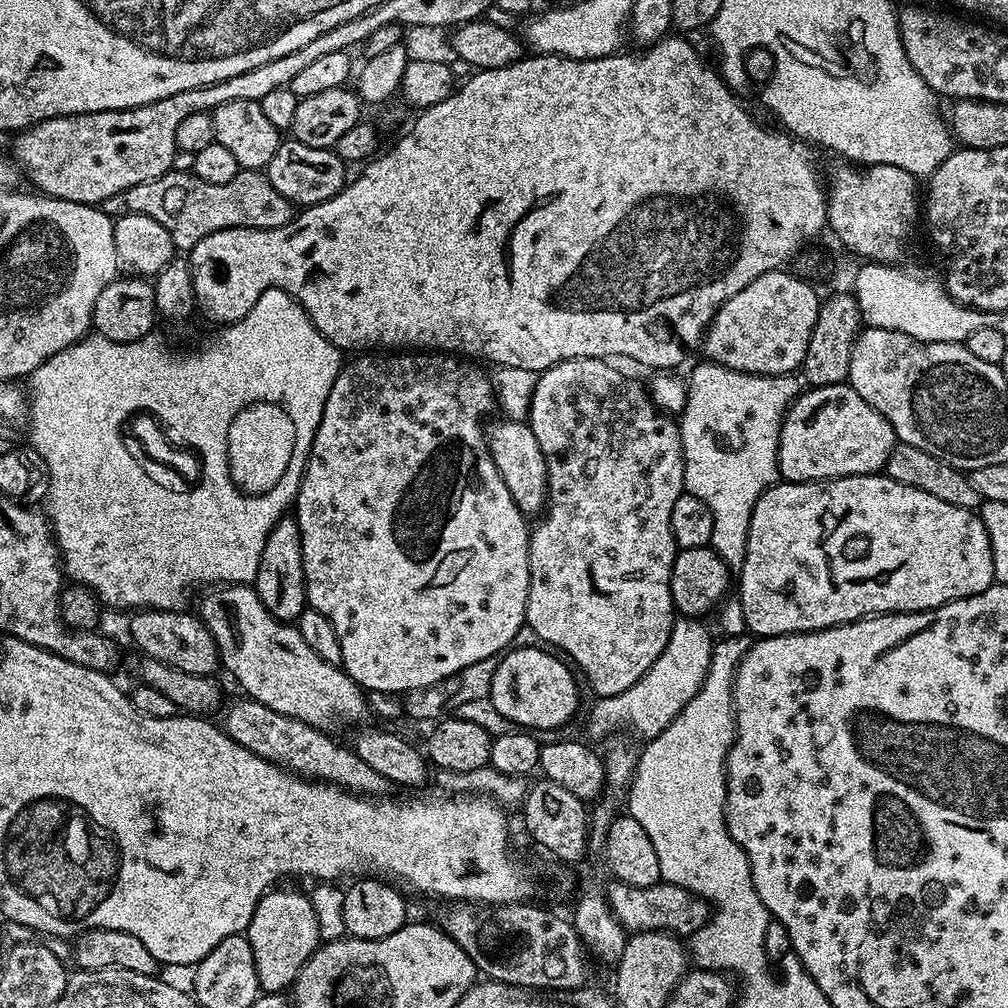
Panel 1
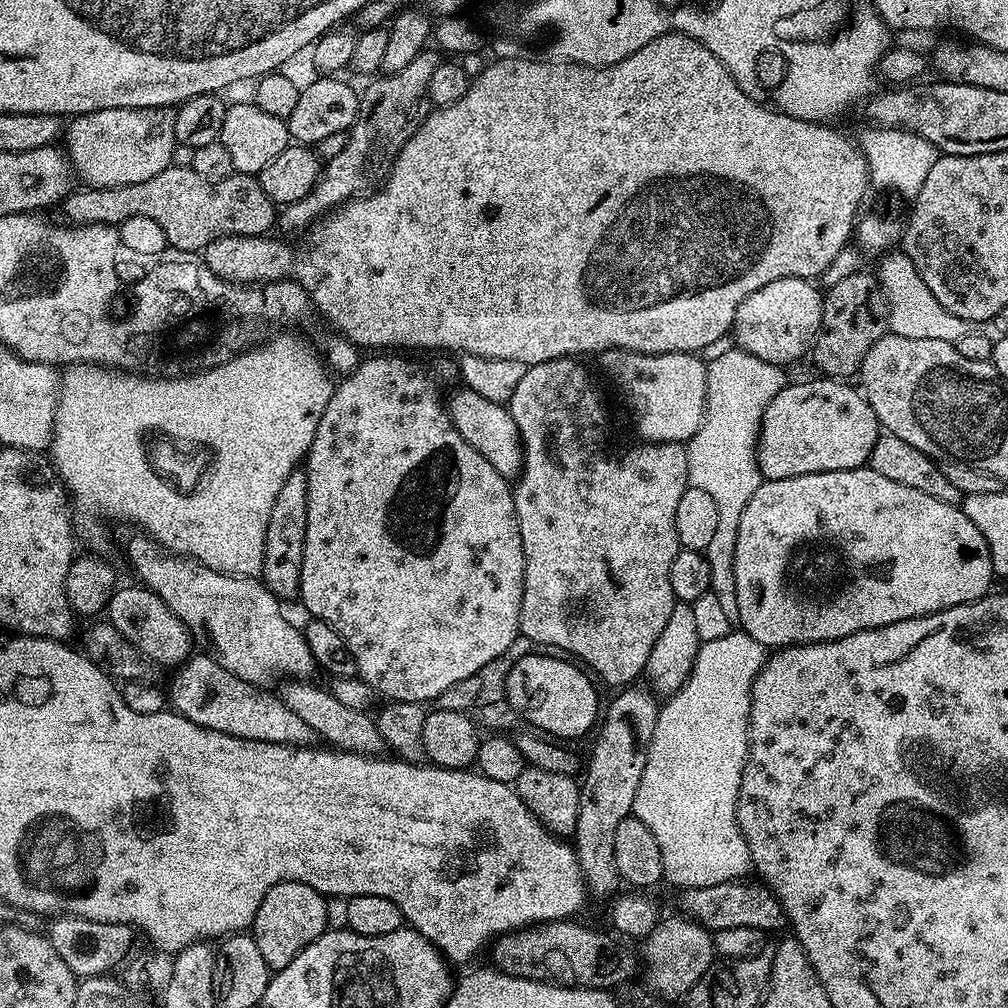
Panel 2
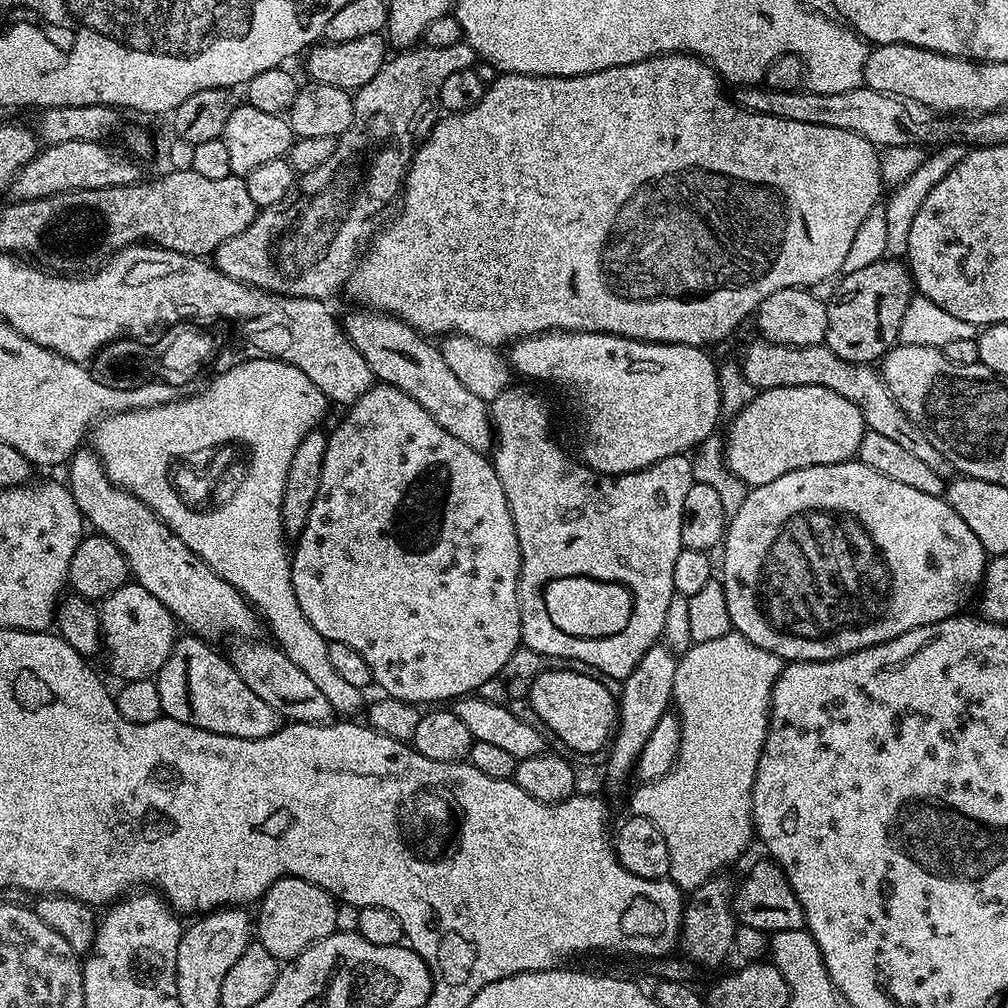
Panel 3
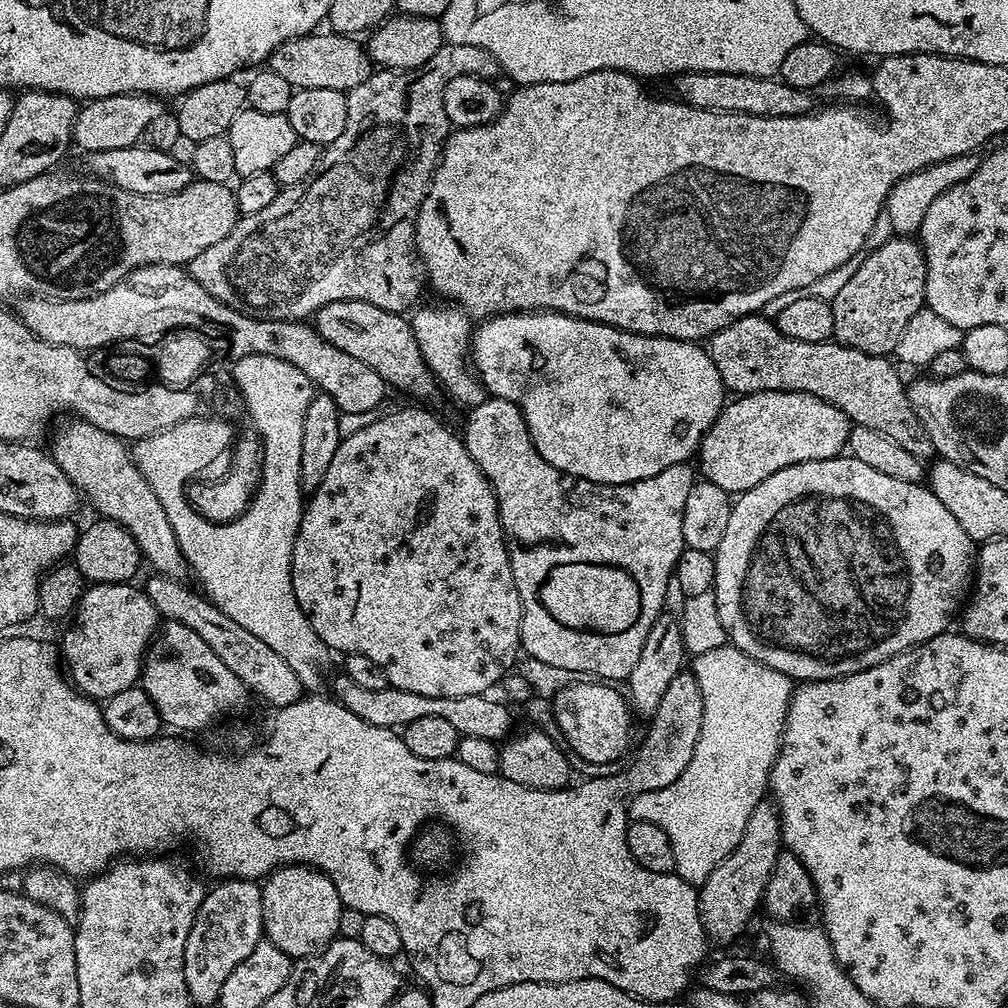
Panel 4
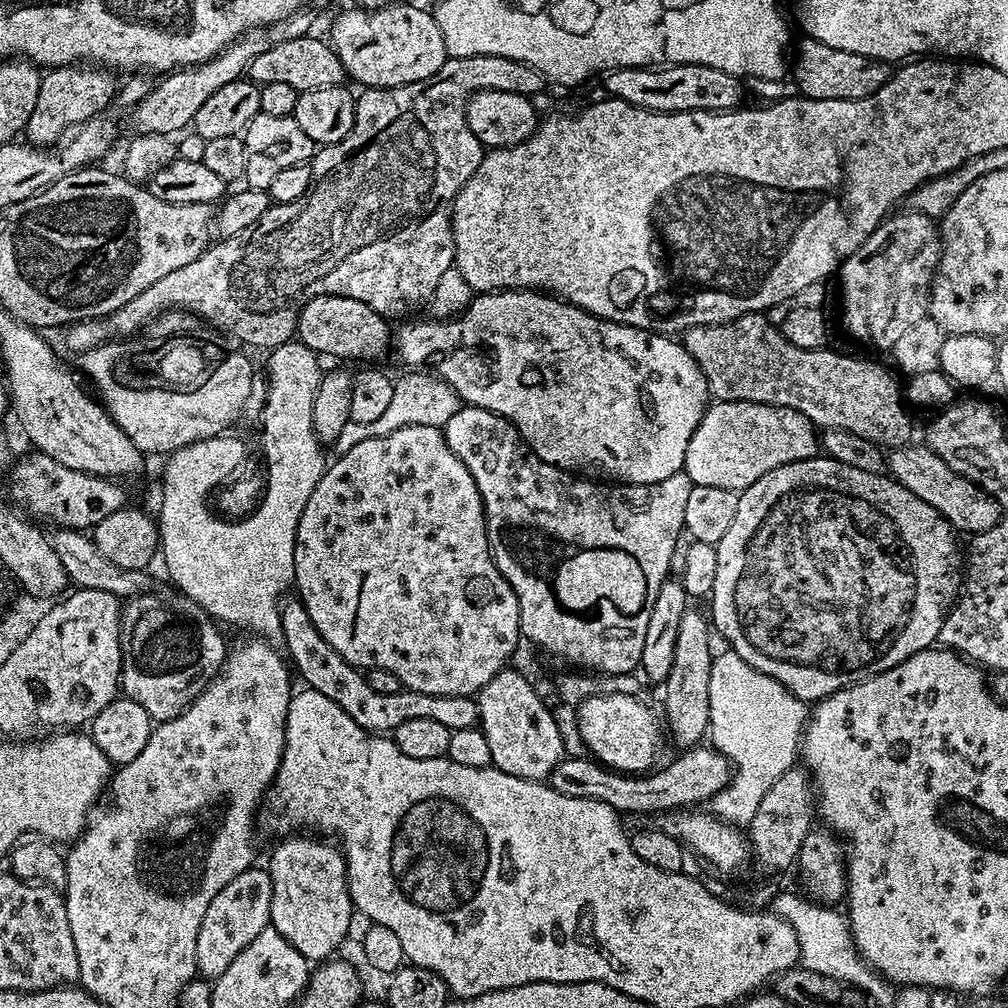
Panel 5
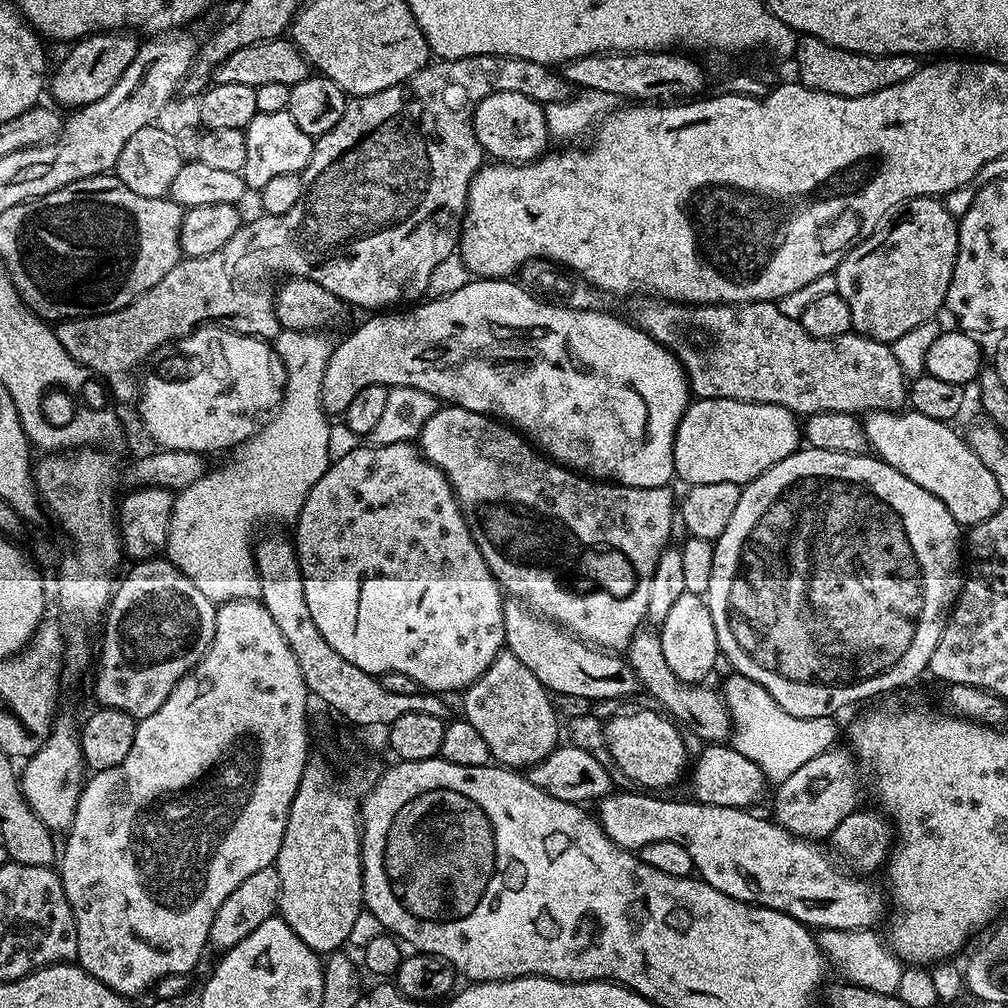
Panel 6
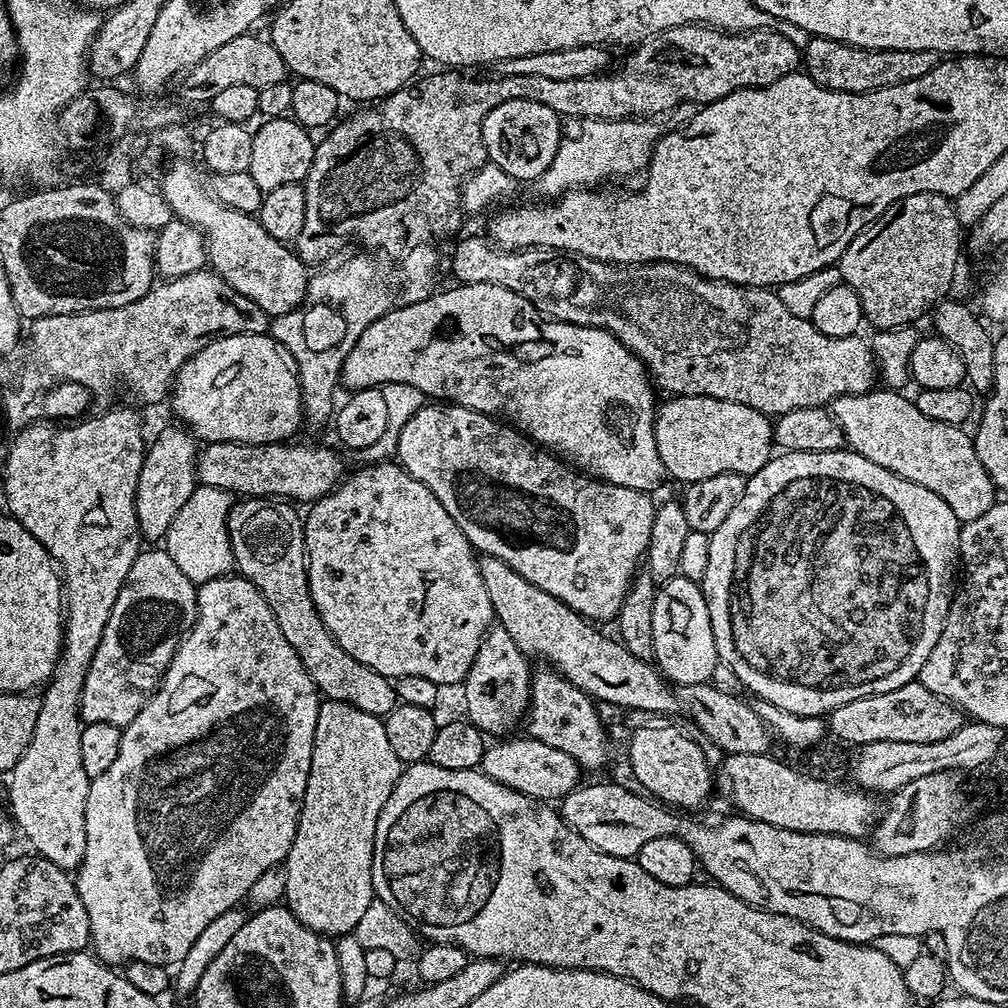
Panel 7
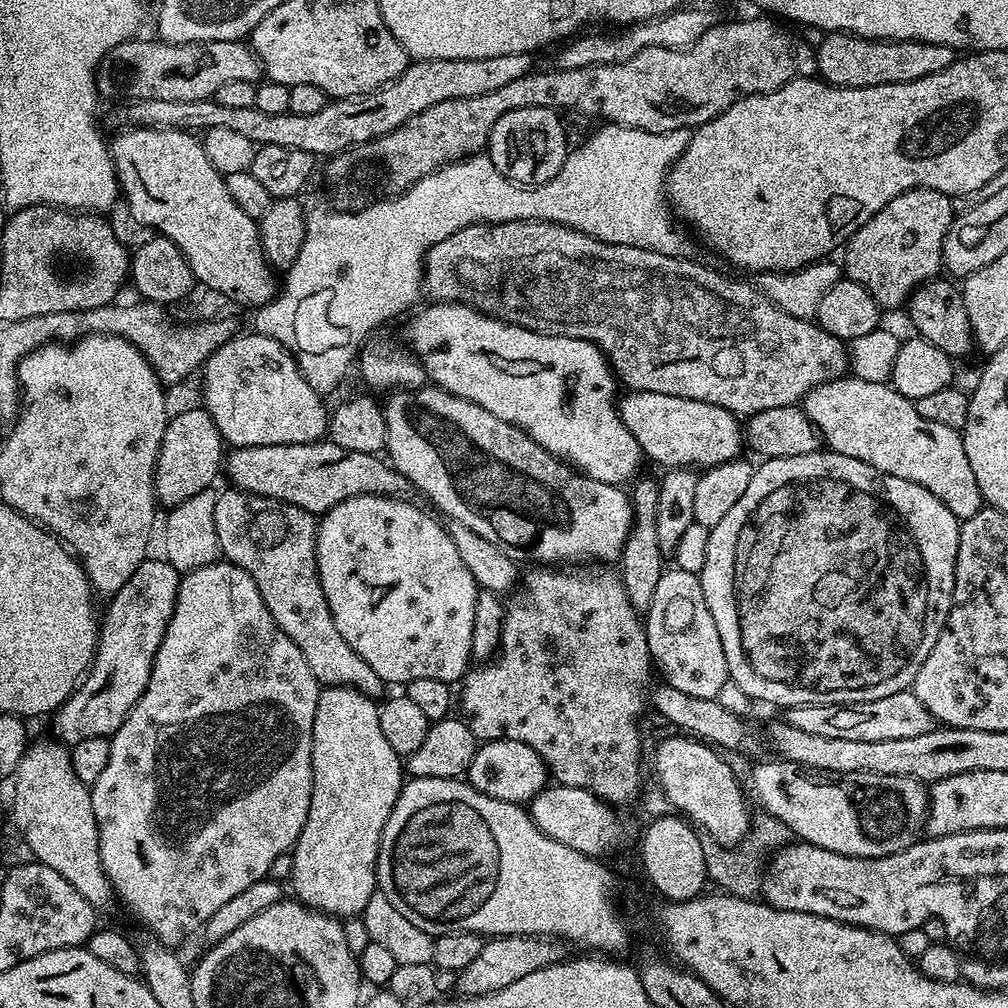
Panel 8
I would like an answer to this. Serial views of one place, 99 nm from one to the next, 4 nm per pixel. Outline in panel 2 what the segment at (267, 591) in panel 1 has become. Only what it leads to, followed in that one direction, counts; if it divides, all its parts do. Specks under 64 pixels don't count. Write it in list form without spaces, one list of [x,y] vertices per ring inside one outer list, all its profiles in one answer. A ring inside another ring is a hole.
[[[303,467],[292,469],[274,498],[270,522],[266,522],[263,564],[260,568],[262,583],[281,601],[295,597],[300,591],[302,558],[306,550],[306,502],[308,501],[308,473]]]

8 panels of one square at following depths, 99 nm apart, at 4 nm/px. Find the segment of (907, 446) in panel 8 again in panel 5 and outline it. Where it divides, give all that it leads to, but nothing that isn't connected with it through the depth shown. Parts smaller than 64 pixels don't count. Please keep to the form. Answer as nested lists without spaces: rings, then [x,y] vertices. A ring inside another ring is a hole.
[[[935,447],[904,448],[896,456],[895,479],[905,484],[910,491],[934,506],[957,533],[975,534],[990,530],[998,523],[1002,515],[1002,505],[995,495],[984,488],[979,488],[972,480],[959,476]]]

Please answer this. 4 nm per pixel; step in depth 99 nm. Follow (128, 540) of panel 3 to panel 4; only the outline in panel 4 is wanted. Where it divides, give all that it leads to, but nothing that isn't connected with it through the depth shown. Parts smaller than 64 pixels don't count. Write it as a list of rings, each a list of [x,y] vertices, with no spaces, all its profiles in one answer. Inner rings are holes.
[[[79,418],[69,421],[69,424],[57,430],[50,447],[50,454],[62,466],[62,474],[70,478],[81,497],[85,501],[89,500],[100,511],[99,515],[103,519],[121,524],[132,535],[140,547],[141,557],[147,567],[148,564],[152,567],[153,573],[173,578],[183,577],[186,565],[174,534],[174,526],[170,518],[166,518],[166,510],[162,510],[158,494],[154,494],[150,482],[146,482],[132,460],[129,445],[106,430],[98,430],[98,426],[90,422]]]

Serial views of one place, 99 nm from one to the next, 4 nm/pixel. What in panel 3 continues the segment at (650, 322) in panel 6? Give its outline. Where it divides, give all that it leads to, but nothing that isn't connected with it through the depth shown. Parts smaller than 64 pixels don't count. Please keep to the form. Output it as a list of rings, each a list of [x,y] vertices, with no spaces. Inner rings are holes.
[[[763,338],[756,341],[744,352],[744,357],[738,360],[740,370],[746,382],[750,382],[753,389],[781,388],[782,386],[826,386],[826,390],[834,390],[834,394],[842,394],[862,414],[867,431],[877,432],[893,442],[898,442],[906,451],[913,453],[925,466],[930,466],[934,474],[948,478],[954,470],[942,453],[931,444],[930,438],[913,420],[898,406],[898,402],[890,394],[883,375],[875,372],[872,364],[846,362],[846,358],[838,358],[834,350],[824,344],[807,344],[794,346],[793,344],[775,344]]]

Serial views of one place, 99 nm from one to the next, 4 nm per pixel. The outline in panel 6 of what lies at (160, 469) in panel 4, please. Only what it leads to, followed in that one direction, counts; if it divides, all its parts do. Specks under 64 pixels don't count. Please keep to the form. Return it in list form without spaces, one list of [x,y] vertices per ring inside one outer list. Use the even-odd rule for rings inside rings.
[[[281,330],[280,333],[278,333],[274,341],[274,352],[275,355],[280,357],[281,364],[284,365],[284,398],[280,401],[279,408],[275,409],[274,415],[267,421],[269,424],[266,425],[265,428],[263,425],[252,439],[245,440],[243,444],[237,444],[234,449],[234,455],[236,455],[236,457],[234,457],[225,468],[213,467],[211,470],[205,472],[202,478],[198,478],[198,482],[181,488],[175,493],[172,502],[172,525],[170,526],[168,547],[166,549],[167,559],[172,561],[175,568],[182,570],[182,574],[186,574],[191,578],[194,582],[194,586],[198,586],[198,590],[202,590],[202,594],[206,594],[206,598],[210,598],[214,602],[223,602],[226,600],[254,600],[259,597],[260,583],[258,582],[258,574],[256,573],[252,527],[254,527],[255,524],[264,524],[267,520],[295,521],[302,510],[302,506],[306,502],[306,498],[310,494],[310,490],[314,486],[314,482],[318,482],[318,478],[322,478],[322,474],[329,466],[330,461],[327,454],[327,446],[329,445],[330,437],[328,433],[330,417],[322,406],[322,374],[326,370],[326,362],[330,362],[330,354],[332,353],[334,344],[333,341],[328,341],[324,335],[325,333],[320,330],[314,332],[290,332]]]

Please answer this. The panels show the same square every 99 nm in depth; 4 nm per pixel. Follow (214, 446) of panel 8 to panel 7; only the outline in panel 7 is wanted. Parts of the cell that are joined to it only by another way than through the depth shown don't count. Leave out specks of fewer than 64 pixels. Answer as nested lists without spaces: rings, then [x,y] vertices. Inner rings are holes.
[[[169,426],[163,428],[147,445],[142,462],[142,474],[138,474],[136,491],[136,513],[141,537],[148,542],[160,542],[167,537],[174,517],[186,501],[196,493],[196,454],[198,441],[187,427]]]

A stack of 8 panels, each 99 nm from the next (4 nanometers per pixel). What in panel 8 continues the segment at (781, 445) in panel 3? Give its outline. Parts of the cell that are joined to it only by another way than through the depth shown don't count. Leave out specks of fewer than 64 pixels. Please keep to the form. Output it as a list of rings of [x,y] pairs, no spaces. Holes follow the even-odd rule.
[[[629,391],[627,395],[618,404],[622,422],[626,430],[634,434],[641,453],[647,459],[649,456],[654,463],[661,464],[661,469],[713,468],[722,462],[737,459],[741,455],[740,447],[745,447],[746,436],[741,421],[723,406],[657,392]]]

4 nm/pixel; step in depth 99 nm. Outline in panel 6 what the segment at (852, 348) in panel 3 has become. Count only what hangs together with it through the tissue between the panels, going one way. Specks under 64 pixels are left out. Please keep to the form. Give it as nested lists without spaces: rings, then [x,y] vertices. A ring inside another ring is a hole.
[[[935,196],[906,200],[886,213],[871,234],[844,255],[834,273],[834,291],[850,306],[853,329],[859,335],[891,345],[893,340],[902,338],[902,334],[914,330],[914,326],[922,326],[922,322],[933,319],[935,312],[944,308],[946,290],[950,290],[959,229],[957,217],[952,216],[943,199]]]

